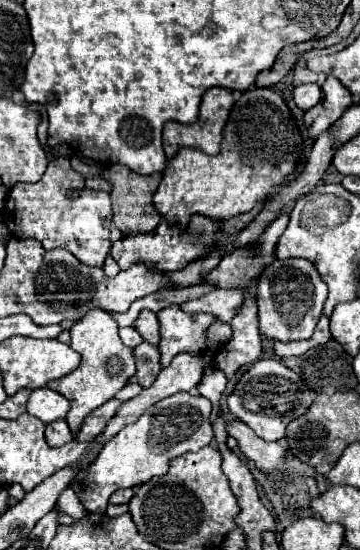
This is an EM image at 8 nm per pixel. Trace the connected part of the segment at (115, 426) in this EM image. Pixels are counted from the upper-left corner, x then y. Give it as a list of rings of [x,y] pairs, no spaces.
[[[179,353],[179,355],[171,361],[169,367],[163,367],[163,369],[161,369],[161,373],[157,375],[157,379],[155,379],[155,383],[153,383],[151,387],[143,389],[137,397],[133,397],[133,399],[129,399],[129,401],[123,403],[123,407],[119,409],[119,413],[109,421],[107,429],[101,433],[101,437],[99,437],[99,449],[101,449],[103,443],[107,443],[107,439],[111,439],[123,425],[135,421],[145,409],[149,409],[149,407],[155,405],[157,401],[161,401],[161,399],[165,399],[165,397],[169,397],[169,395],[173,395],[173,393],[179,393],[179,391],[193,391],[193,389],[197,387],[197,383],[201,381],[203,371],[205,371],[205,369],[203,369],[203,357],[193,357],[193,355],[189,355],[189,353]]]

